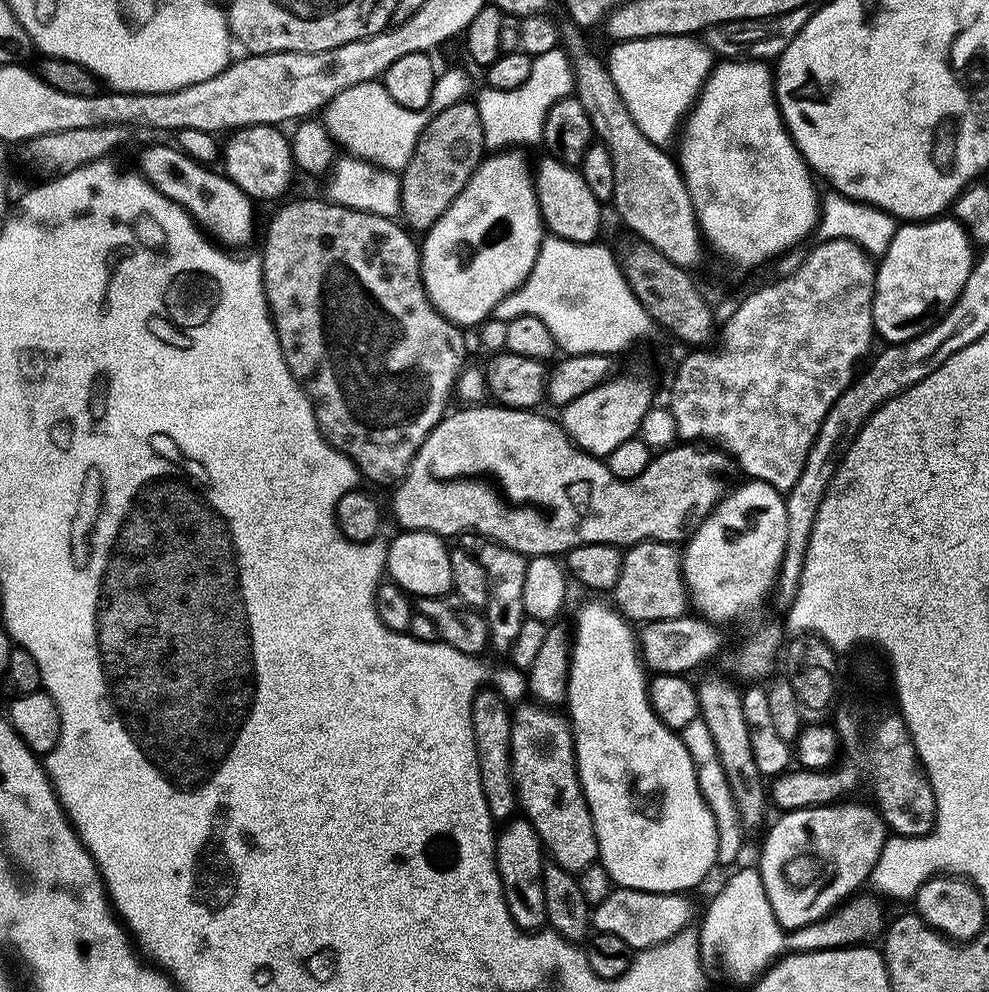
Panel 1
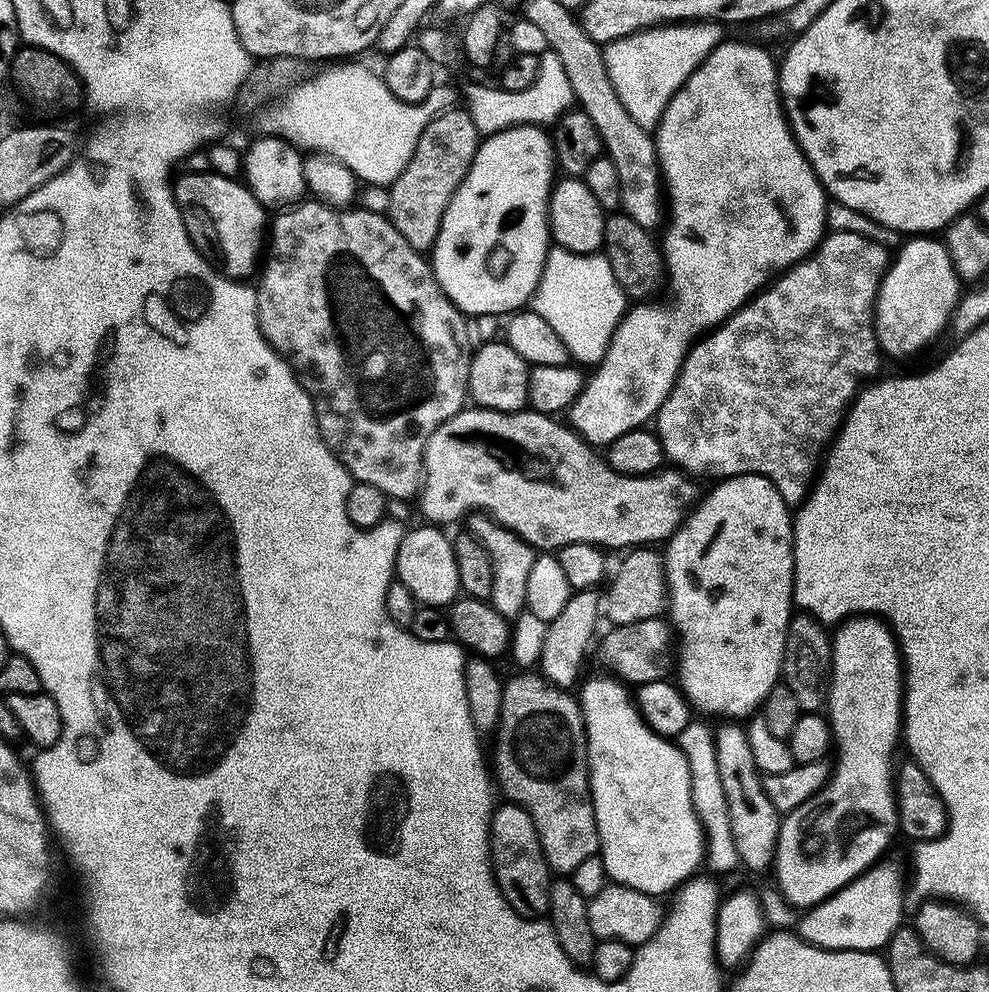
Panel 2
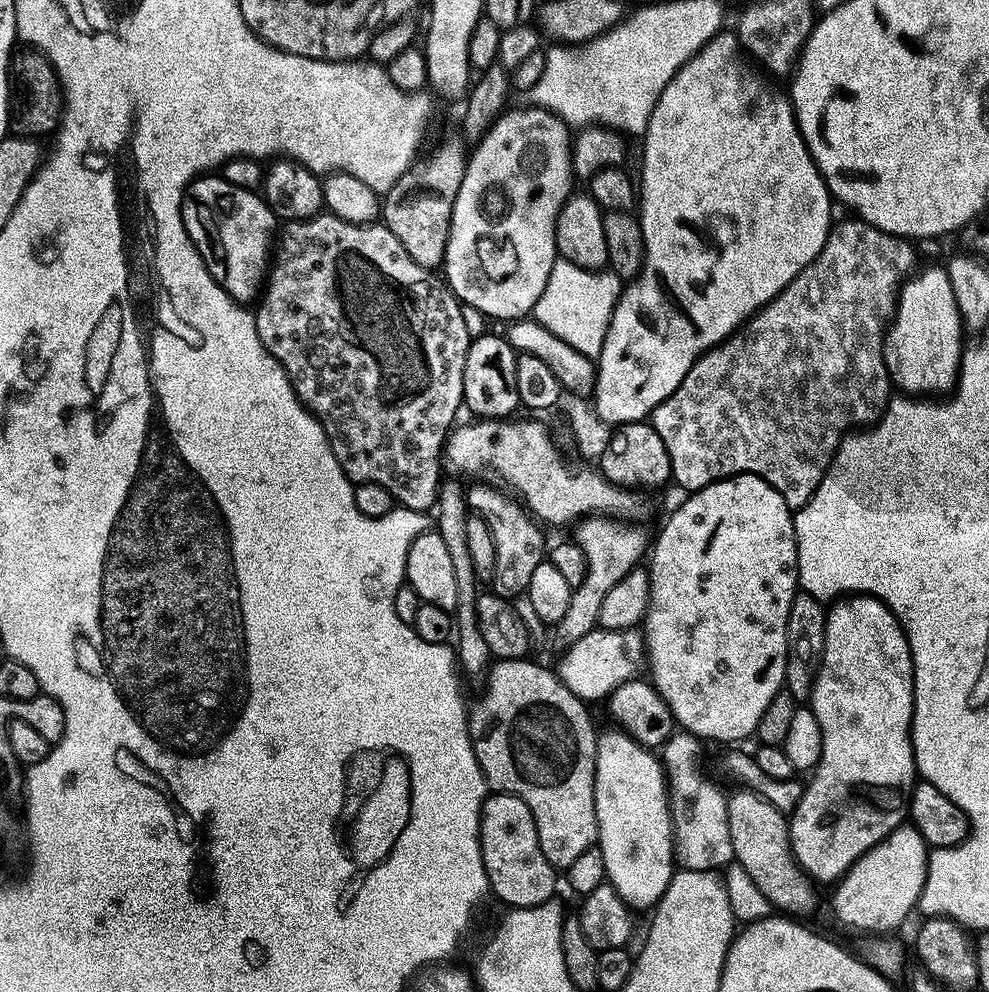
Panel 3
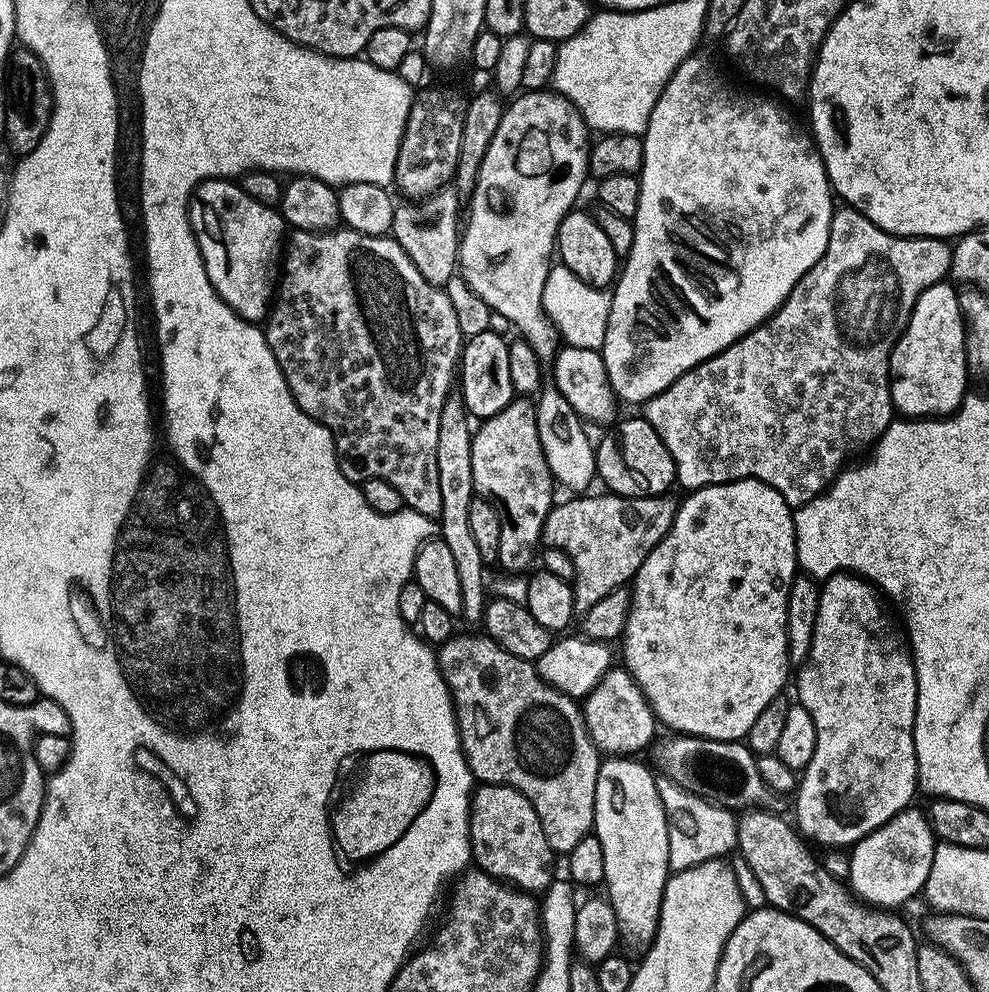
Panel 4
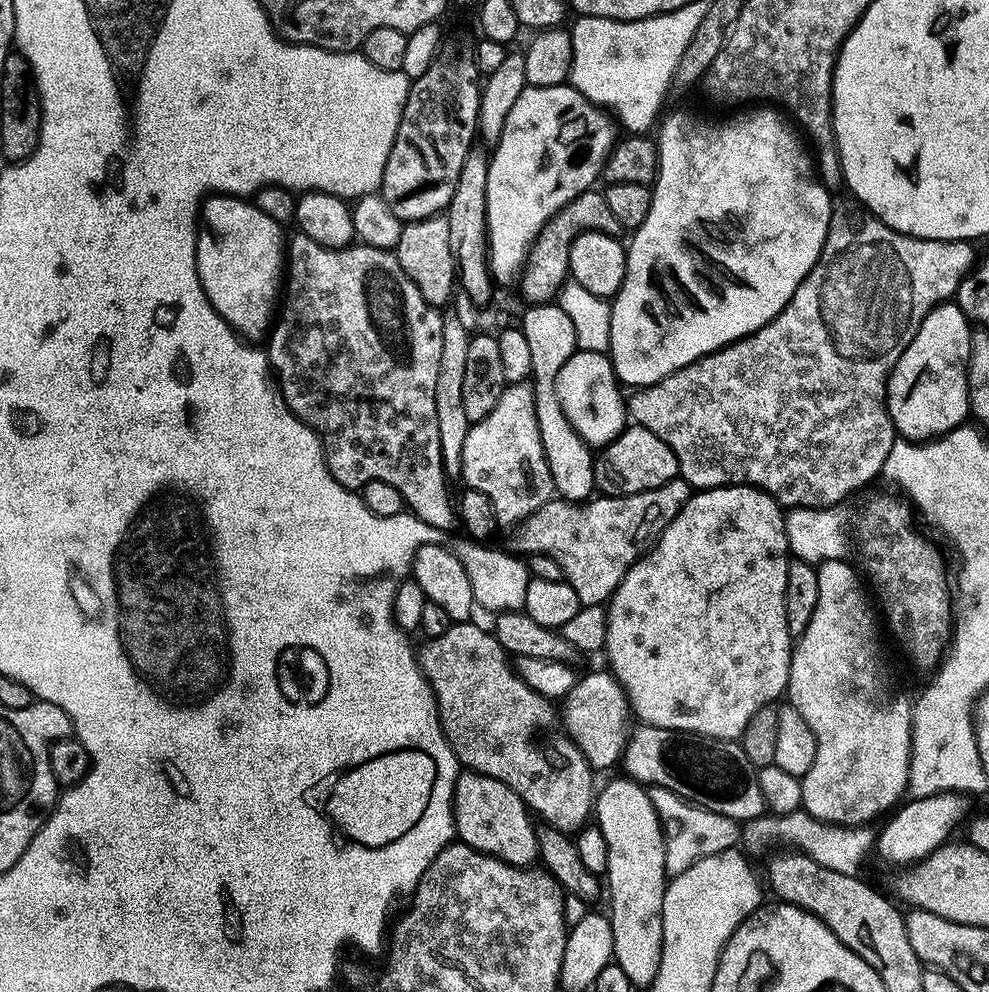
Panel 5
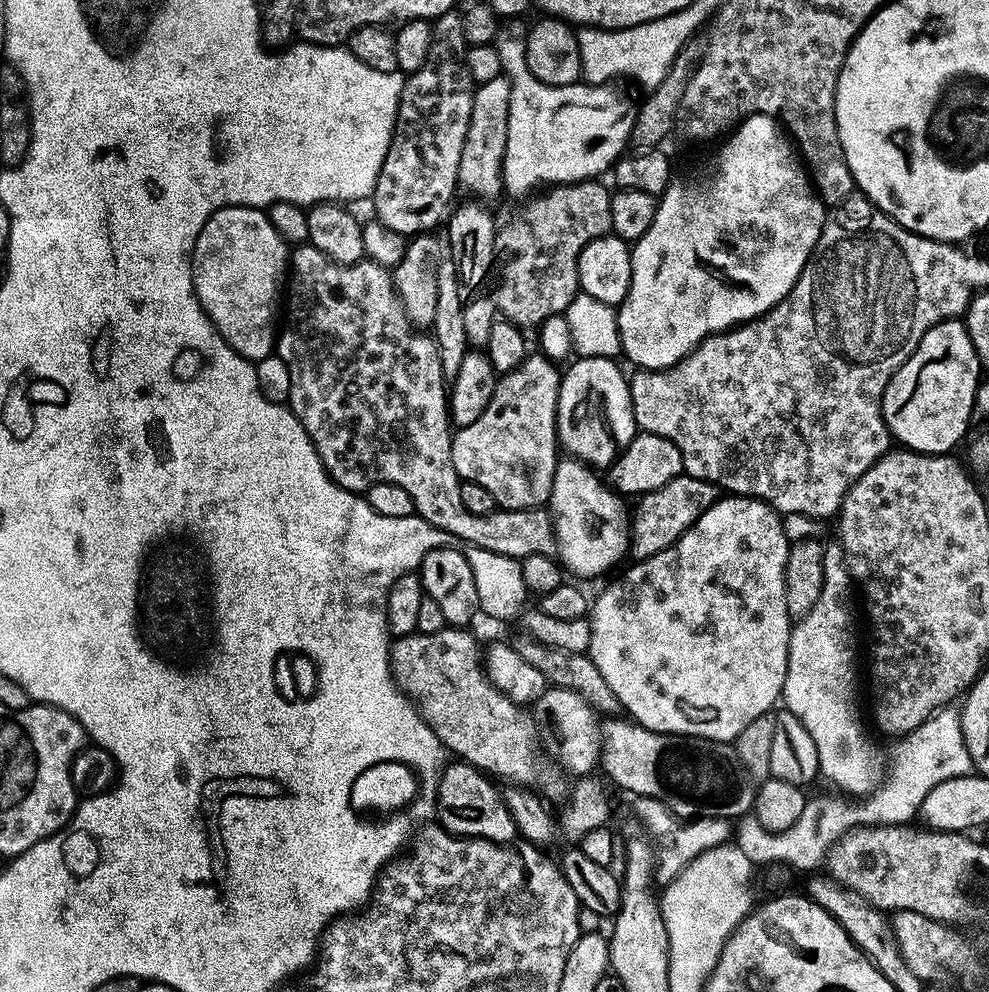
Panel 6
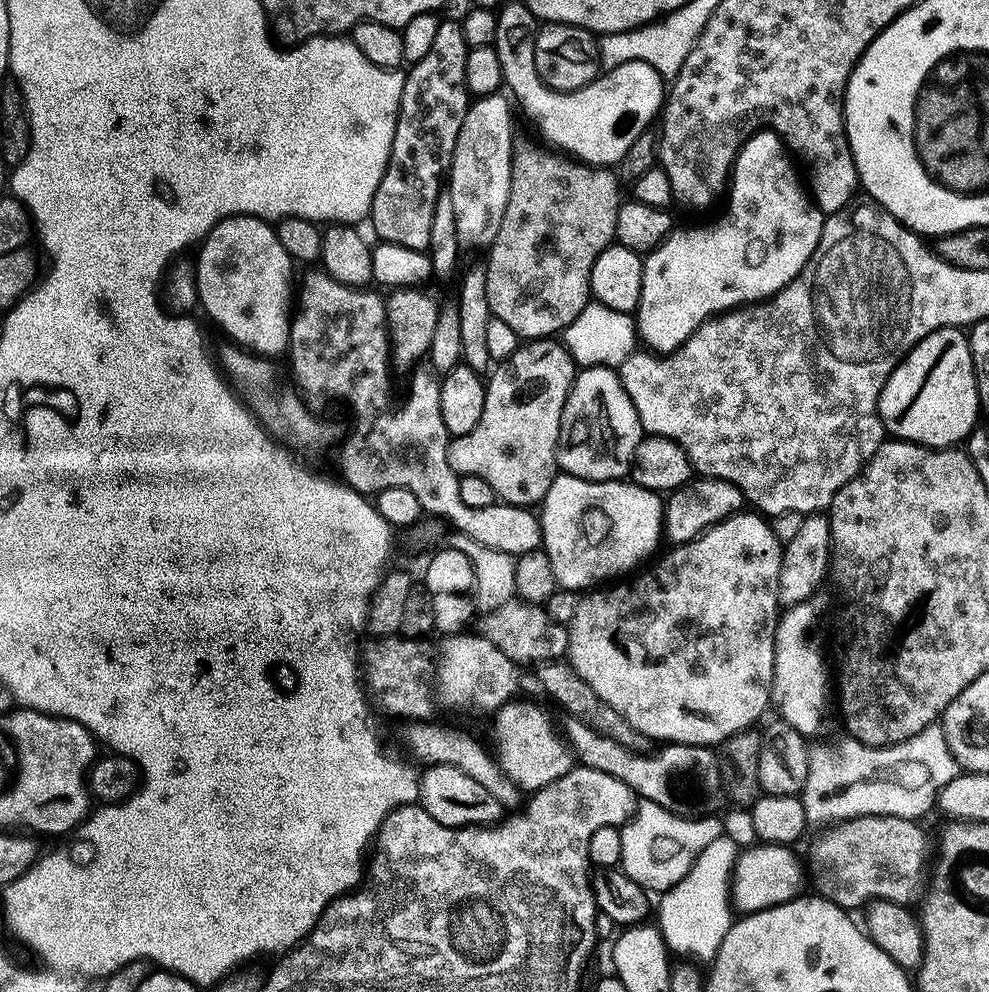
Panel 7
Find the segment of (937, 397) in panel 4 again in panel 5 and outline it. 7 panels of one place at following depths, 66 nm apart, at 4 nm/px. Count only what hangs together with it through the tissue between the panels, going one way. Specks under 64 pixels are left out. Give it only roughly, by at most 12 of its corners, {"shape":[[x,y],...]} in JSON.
{"shape":[[932,309],[888,379],[908,442],[965,427],[973,325]]}

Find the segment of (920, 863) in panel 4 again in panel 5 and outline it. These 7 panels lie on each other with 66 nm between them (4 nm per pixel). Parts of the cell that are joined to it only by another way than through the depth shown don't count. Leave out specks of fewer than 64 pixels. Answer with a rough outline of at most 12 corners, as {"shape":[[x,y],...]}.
{"shape":[[960,794],[905,803],[884,829],[878,854],[915,866],[953,839]]}

